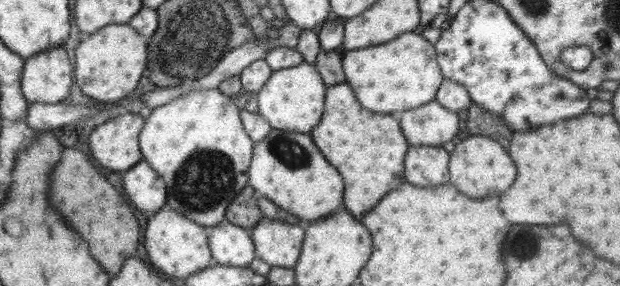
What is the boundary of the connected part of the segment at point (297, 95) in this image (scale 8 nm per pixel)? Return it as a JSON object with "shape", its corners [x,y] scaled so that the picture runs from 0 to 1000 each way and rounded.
{"shape":[[[489,217],[476,234],[440,248],[410,339],[418,374],[416,395],[439,448],[500,465],[516,427],[527,308],[511,238],[505,224]]]}

